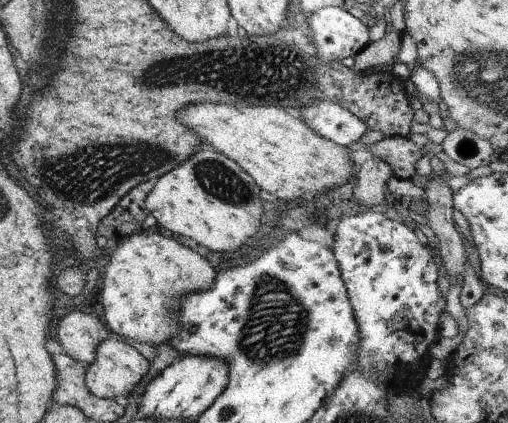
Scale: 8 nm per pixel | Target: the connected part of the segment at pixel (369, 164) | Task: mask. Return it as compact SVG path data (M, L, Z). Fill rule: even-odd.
M378 157L366 161L357 172L358 183L354 189L352 203L369 210L387 203L387 180L393 176L391 166Z

